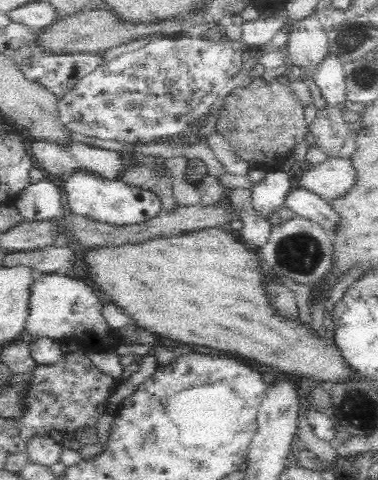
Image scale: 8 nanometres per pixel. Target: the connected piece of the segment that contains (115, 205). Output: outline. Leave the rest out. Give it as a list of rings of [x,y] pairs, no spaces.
[[[79,170],[70,177],[60,178],[59,181],[65,194],[68,211],[95,222],[113,227],[131,227],[143,225],[145,221],[150,221],[162,211],[163,205],[156,193],[127,185],[120,180],[109,181],[87,171]]]

